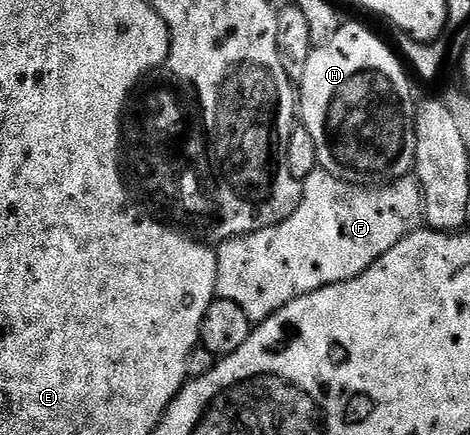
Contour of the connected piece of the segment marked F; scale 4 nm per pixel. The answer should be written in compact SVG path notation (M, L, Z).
M317 168L301 182L301 187L298 206L288 219L267 229L223 241L217 246L217 296L236 303L236 307L240 307L240 311L244 311L251 322L267 321L277 309L292 303L292 299L320 291L329 285L344 283L348 279L356 279L384 254L392 251L396 243L403 241L423 224L422 189L410 175L399 177L397 181L363 187L350 185L339 177L333 177L328 171Z

